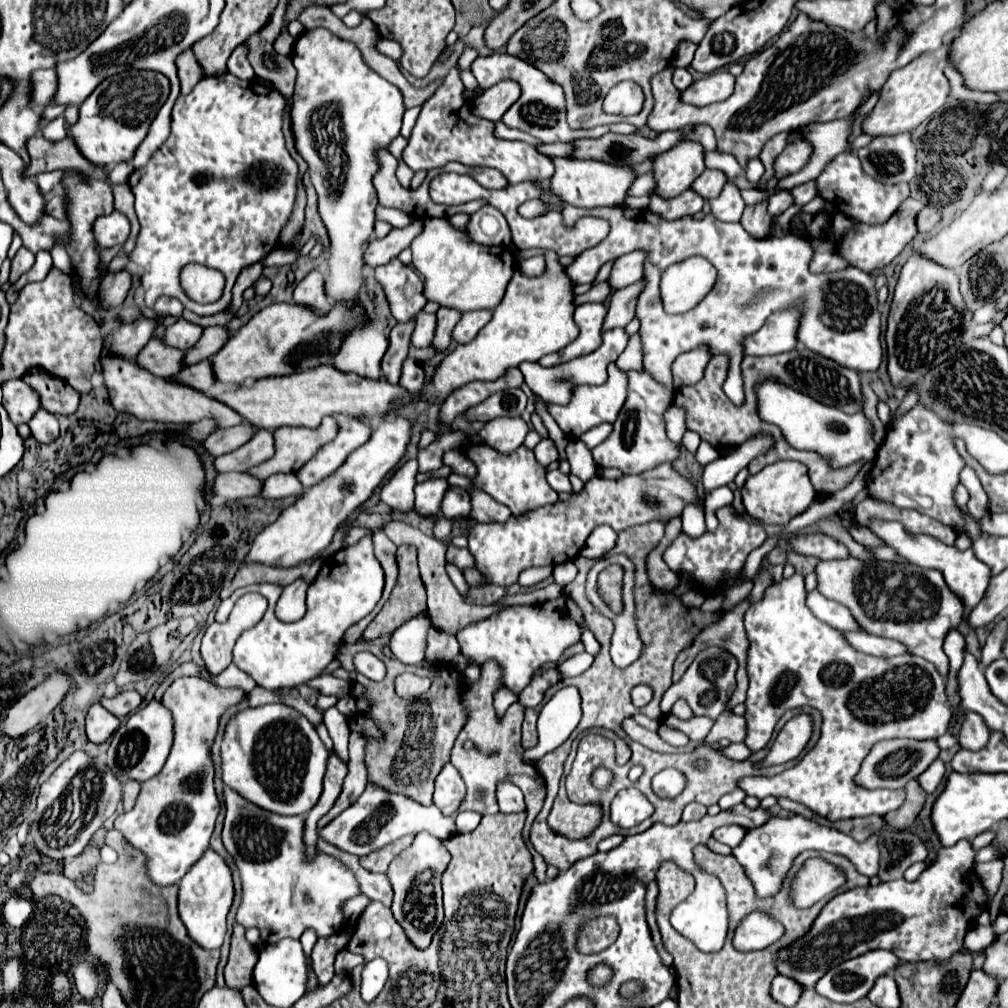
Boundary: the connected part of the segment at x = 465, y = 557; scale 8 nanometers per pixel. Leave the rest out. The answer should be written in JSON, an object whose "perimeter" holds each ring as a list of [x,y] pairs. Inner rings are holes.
{"perimeter":[[[453,544],[447,546],[447,560],[453,562],[453,564],[457,564],[461,570],[475,566],[475,560],[473,560],[471,552],[467,548],[455,548]]]}

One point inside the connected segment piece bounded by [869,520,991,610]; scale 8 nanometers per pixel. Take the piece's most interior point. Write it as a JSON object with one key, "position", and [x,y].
{"position":[968,577]}

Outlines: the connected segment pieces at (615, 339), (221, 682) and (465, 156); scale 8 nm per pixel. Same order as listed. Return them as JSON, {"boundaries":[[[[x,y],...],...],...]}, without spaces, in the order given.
{"boundaries":[[[[615,328],[615,330],[607,330],[603,332],[603,344],[591,352],[591,354],[585,354],[585,356],[579,356],[579,358],[573,358],[565,364],[559,364],[559,366],[551,366],[551,368],[543,368],[541,364],[537,362],[523,362],[519,364],[519,370],[523,372],[523,378],[525,378],[525,384],[537,394],[541,396],[547,404],[549,402],[555,402],[555,404],[567,404],[571,400],[571,390],[573,390],[573,384],[603,384],[607,380],[607,364],[617,360],[617,356],[623,352],[623,348],[627,346],[629,342],[629,336],[625,334],[623,328]]],[[[229,664],[219,676],[213,678],[213,682],[223,688],[241,688],[245,694],[255,688],[255,680],[235,664]]],[[[453,68],[445,76],[443,86],[435,92],[433,98],[429,98],[423,104],[413,134],[403,150],[403,162],[413,172],[439,168],[445,166],[447,162],[461,162],[465,166],[491,166],[501,170],[509,178],[509,184],[527,182],[527,180],[545,182],[555,172],[551,156],[539,154],[527,142],[519,142],[519,140],[511,142],[511,140],[495,138],[493,122],[471,114],[471,104],[463,98],[463,82],[459,78],[457,68]]]]}

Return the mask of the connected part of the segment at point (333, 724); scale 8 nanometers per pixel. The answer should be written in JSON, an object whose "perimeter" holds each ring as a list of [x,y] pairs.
{"perimeter":[[[331,706],[331,708],[325,710],[325,726],[327,726],[327,730],[329,730],[329,736],[331,736],[333,742],[335,742],[335,748],[333,748],[333,750],[335,750],[343,760],[347,760],[349,726],[347,726],[345,716],[343,716],[335,706]]]}

